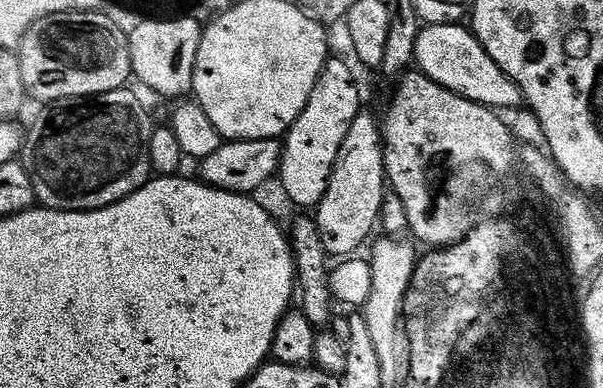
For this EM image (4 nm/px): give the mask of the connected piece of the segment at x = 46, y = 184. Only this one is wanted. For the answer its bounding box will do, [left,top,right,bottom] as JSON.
[21,88,153,210]

